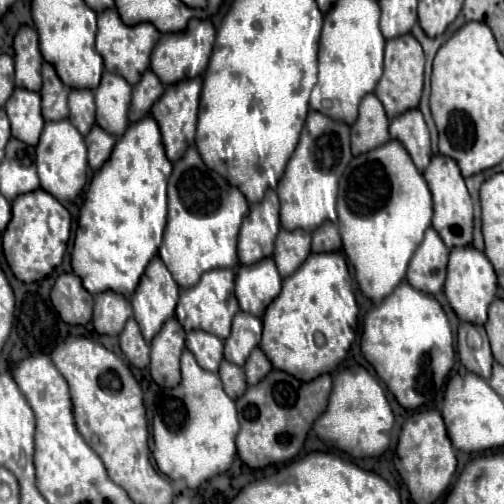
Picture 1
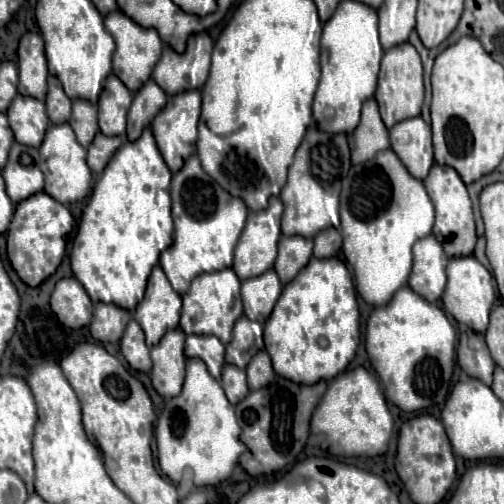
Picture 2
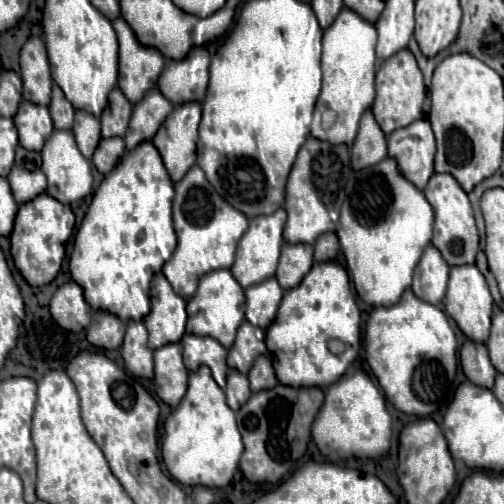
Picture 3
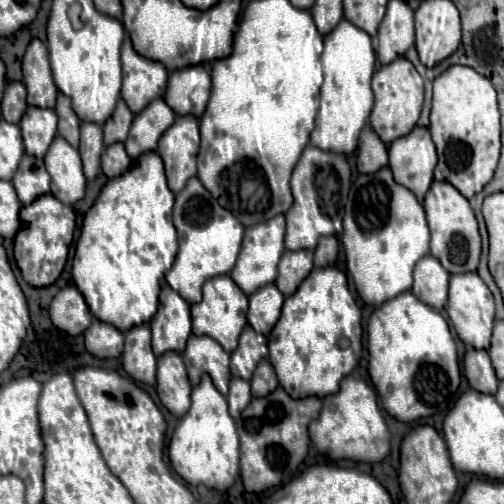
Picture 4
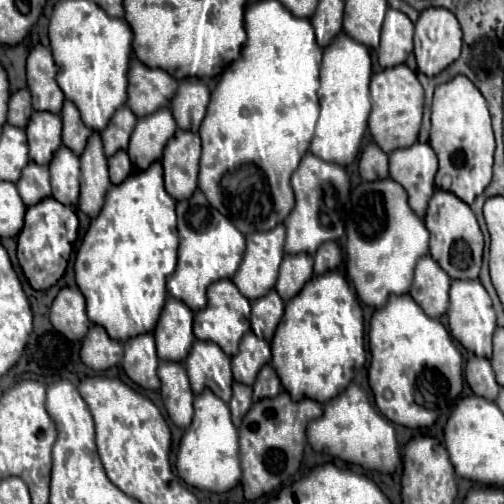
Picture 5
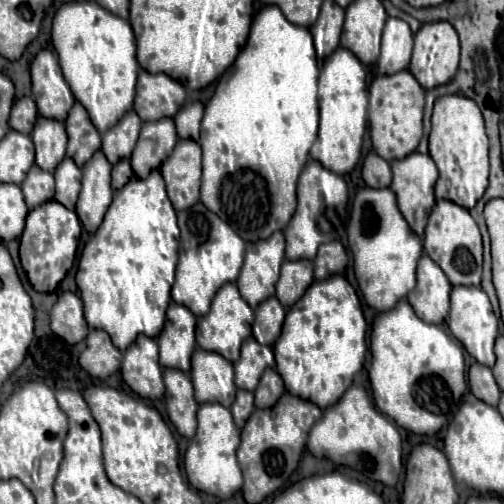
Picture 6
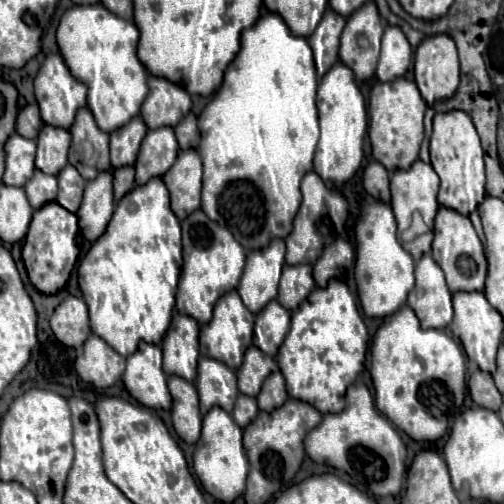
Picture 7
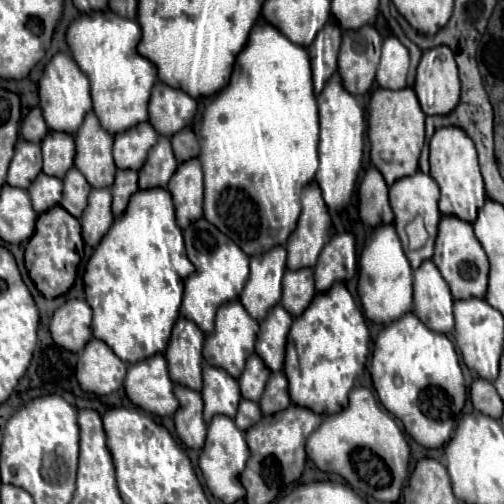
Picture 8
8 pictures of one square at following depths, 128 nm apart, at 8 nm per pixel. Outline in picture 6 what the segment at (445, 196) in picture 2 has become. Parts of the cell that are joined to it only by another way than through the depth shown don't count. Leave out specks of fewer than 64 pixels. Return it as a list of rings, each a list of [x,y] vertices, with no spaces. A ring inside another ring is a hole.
[[[450,200],[436,202],[426,226],[424,252],[444,270],[452,286],[480,286],[483,272],[482,236],[466,208],[460,208]]]

